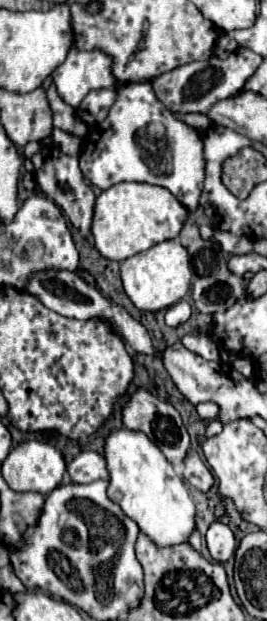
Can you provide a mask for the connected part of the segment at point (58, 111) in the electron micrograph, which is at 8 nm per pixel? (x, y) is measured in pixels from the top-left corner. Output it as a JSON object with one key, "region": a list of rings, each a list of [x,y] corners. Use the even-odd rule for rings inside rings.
{"region":[[[51,85],[47,89],[47,99],[51,103],[51,109],[53,109],[53,125],[69,135],[75,135],[75,137],[85,137],[89,127],[77,117],[75,109],[69,107],[59,95],[57,95],[57,89],[55,85]]]}

